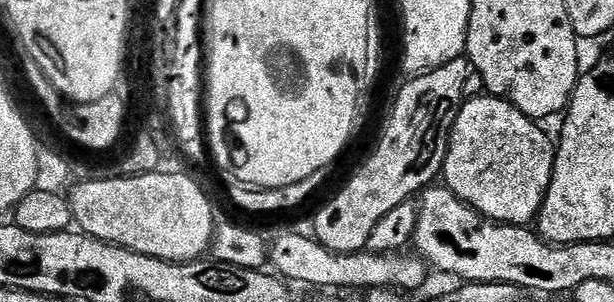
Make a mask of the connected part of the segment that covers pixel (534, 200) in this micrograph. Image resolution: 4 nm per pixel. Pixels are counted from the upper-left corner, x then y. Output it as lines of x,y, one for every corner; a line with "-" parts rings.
490,94
482,95
472,95
457,114
443,163
442,183
487,220
494,220
496,224
530,225
538,217
547,197
549,182
553,178
556,145
552,137
550,140
539,129
542,127
536,121
514,108
508,100

